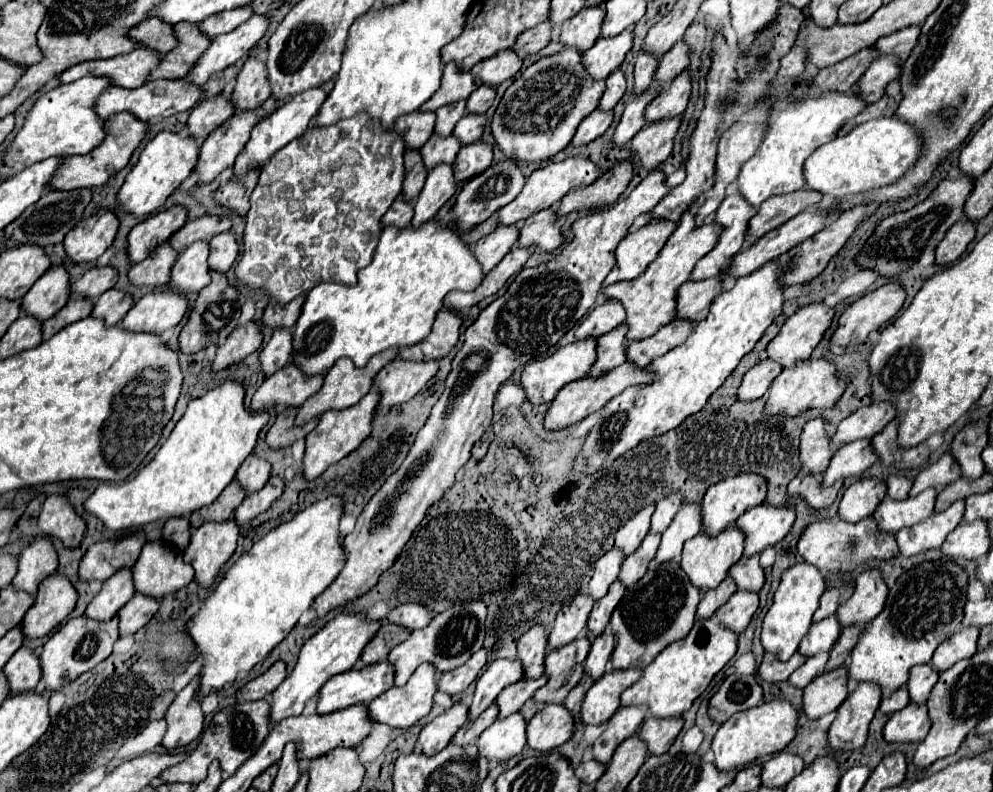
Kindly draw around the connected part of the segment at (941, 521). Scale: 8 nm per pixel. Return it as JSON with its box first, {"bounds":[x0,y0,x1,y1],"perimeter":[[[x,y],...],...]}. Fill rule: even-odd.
{"bounds":[896,499,964,557],"perimeter":[[[958,499],[946,511],[930,515],[924,523],[898,531],[896,541],[900,553],[904,557],[914,557],[922,551],[938,549],[944,543],[946,535],[952,529],[956,529],[956,525],[962,521],[962,515],[964,515],[964,499]]]}

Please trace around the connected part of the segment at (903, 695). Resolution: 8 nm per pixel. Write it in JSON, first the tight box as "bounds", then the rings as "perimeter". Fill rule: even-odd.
{"bounds":[880,687,910,715],"perimeter":[[[900,687],[900,691],[894,691],[894,693],[888,693],[888,695],[882,697],[882,701],[880,701],[880,713],[892,715],[892,713],[904,709],[908,703],[910,703],[908,691],[906,691],[906,687]]]}

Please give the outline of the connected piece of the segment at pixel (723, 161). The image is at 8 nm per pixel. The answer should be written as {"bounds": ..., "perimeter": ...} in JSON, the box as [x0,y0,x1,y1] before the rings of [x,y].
{"bounds":[698,111,768,223],"perimeter":[[[750,111],[748,115],[742,115],[740,121],[736,121],[736,125],[732,125],[720,139],[718,143],[718,161],[716,161],[716,183],[714,187],[706,193],[706,203],[698,207],[698,223],[704,223],[722,203],[722,199],[726,197],[726,189],[728,185],[732,185],[738,179],[740,167],[756,153],[756,147],[760,145],[760,139],[764,135],[764,119],[768,119],[768,111]]]}

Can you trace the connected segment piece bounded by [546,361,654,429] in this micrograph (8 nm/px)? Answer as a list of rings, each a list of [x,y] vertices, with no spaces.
[[[626,361],[606,373],[600,373],[598,377],[594,375],[586,375],[582,379],[576,379],[572,383],[568,383],[558,395],[556,399],[550,403],[550,409],[546,413],[546,427],[548,429],[562,429],[562,427],[568,427],[570,423],[576,423],[580,419],[584,419],[586,415],[598,411],[604,407],[606,401],[610,401],[612,397],[620,395],[620,391],[624,391],[626,387],[630,385],[640,385],[640,383],[650,383],[654,379],[654,373],[652,371],[646,371],[644,367],[638,367],[636,363],[632,361]]]

